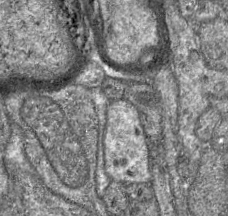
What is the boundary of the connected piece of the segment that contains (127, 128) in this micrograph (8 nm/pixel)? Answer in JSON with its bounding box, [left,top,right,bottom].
[104,99,151,184]

